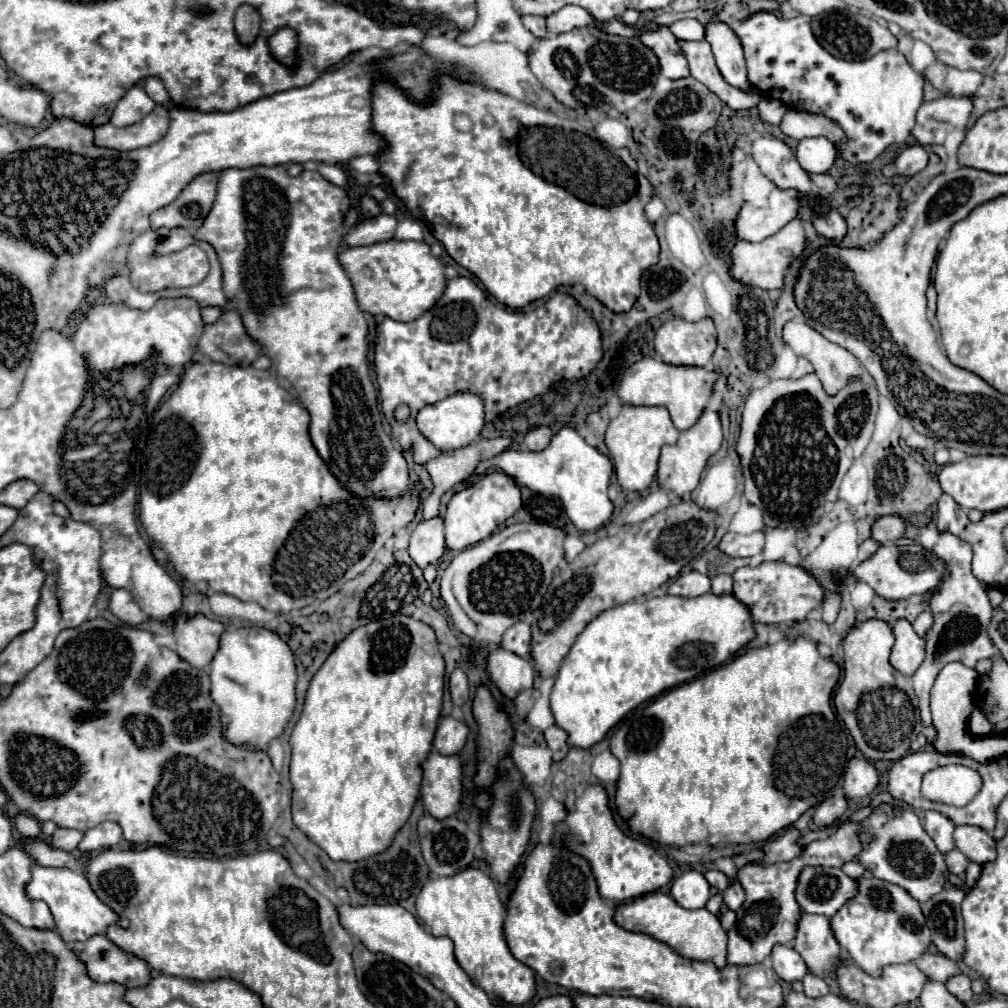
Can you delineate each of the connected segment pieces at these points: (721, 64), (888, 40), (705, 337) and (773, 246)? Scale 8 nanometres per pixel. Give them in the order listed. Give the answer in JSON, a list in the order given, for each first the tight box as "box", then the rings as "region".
[{"box":[706,22,752,92],"region":[[[710,22],[706,26],[706,40],[712,46],[716,64],[724,76],[724,80],[744,92],[752,90],[752,84],[746,78],[746,62],[740,40],[732,32],[732,28],[724,22]]]},{"box":[812,10,898,60],"region":[[[848,10],[822,12],[822,14],[814,16],[812,32],[814,32],[816,40],[820,42],[820,46],[824,46],[824,50],[828,50],[832,56],[844,58],[844,60],[866,60],[866,58],[872,58],[874,54],[878,54],[880,50],[890,50],[890,48],[896,48],[896,44],[898,44],[896,36],[892,36],[892,32],[884,24],[880,24],[878,20],[872,20],[872,18],[860,16],[860,14],[852,14]]]},{"box":[654,318,716,366],"region":[[[672,318],[658,328],[654,350],[672,366],[706,366],[716,350],[714,322],[704,318],[690,324],[682,318]]]},{"box":[732,220,806,290],"region":[[[792,220],[788,226],[784,226],[778,234],[762,240],[762,242],[736,242],[732,250],[732,276],[740,280],[742,284],[760,286],[764,290],[782,290],[784,288],[784,276],[788,274],[788,268],[796,258],[804,254],[806,248],[806,230],[802,220]]]}]

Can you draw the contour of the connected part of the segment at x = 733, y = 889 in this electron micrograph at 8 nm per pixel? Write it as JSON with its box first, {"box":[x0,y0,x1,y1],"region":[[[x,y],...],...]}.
{"box":[724,880,744,912],"region":[[[736,880],[736,882],[724,892],[724,904],[726,904],[730,910],[736,912],[736,910],[742,906],[742,902],[744,902],[744,890],[742,890],[740,882]]]}

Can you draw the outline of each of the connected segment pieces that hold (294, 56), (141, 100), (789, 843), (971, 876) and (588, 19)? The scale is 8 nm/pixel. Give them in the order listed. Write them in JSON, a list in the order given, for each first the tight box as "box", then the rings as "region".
[{"box":[268,28,298,68],"region":[[[280,28],[276,34],[272,34],[268,38],[268,48],[280,64],[284,64],[288,68],[296,66],[296,60],[298,60],[298,34],[296,34],[296,30]]]},{"box":[110,86,156,126],"region":[[[130,86],[116,104],[110,122],[114,126],[130,126],[134,122],[140,122],[146,114],[150,114],[154,106],[156,102],[144,92],[142,86]]]},{"box":[750,828,804,866],"region":[[[786,828],[786,832],[784,832],[782,836],[764,842],[764,846],[762,846],[762,852],[764,852],[762,860],[750,862],[750,864],[768,866],[768,864],[774,864],[774,862],[780,862],[780,860],[782,860],[782,862],[788,862],[788,860],[800,856],[802,850],[804,850],[804,846],[798,844],[800,836],[802,836],[800,830],[796,830],[796,828]]]},{"box":[964,862,982,892],"region":[[[970,862],[970,864],[968,864],[968,868],[966,868],[966,884],[964,884],[964,890],[966,890],[966,892],[976,884],[980,872],[982,872],[982,866],[980,866],[980,864],[976,864],[976,862]]]},{"box":[546,6,598,34],"region":[[[564,6],[562,10],[546,18],[546,28],[550,34],[562,34],[562,32],[570,32],[572,28],[580,28],[580,26],[588,26],[588,24],[594,26],[596,22],[598,20],[592,14],[588,14],[584,8]]]}]

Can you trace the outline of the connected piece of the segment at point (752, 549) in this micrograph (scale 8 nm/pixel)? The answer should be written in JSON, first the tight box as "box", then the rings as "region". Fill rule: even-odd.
{"box":[720,532,766,558],"region":[[[728,532],[720,542],[720,550],[728,556],[750,558],[750,556],[756,556],[762,552],[764,540],[766,540],[764,532],[752,532],[752,534]]]}

